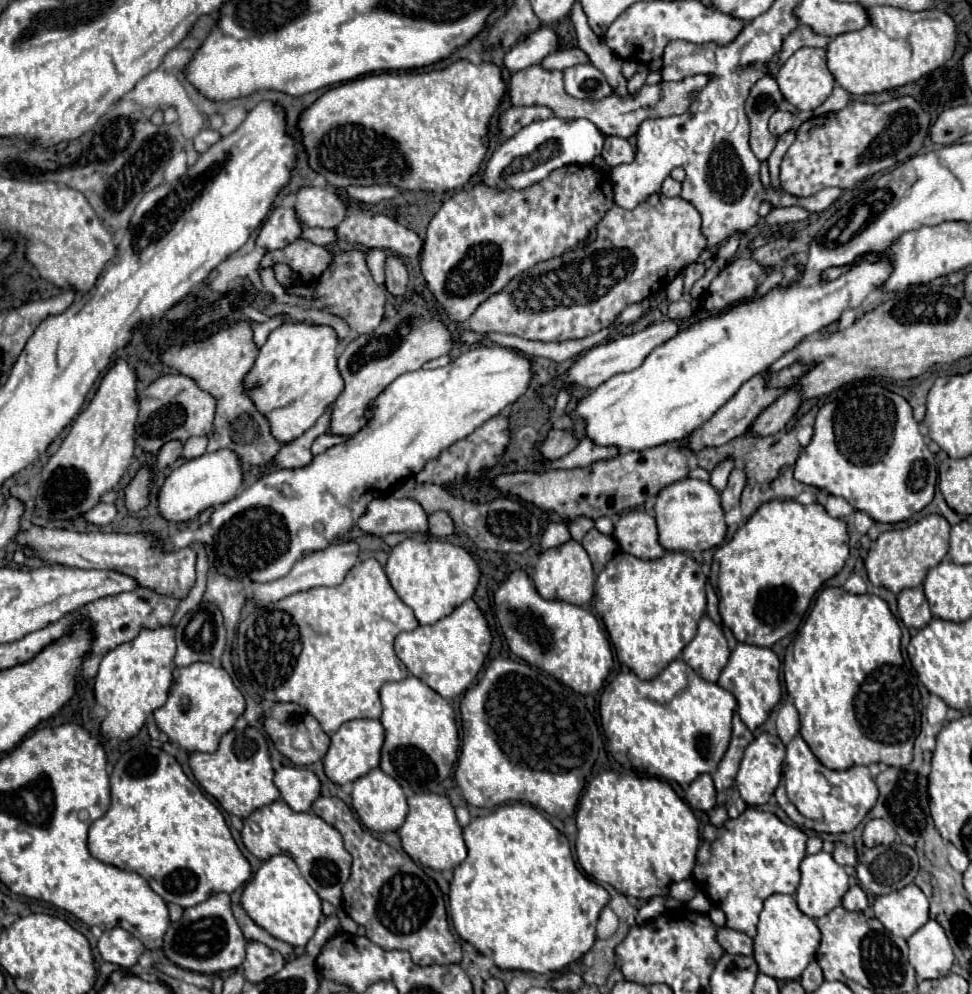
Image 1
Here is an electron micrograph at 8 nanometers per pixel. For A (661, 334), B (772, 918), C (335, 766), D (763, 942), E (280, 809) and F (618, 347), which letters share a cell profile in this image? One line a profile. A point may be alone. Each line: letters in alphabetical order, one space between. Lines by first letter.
A F
B D
C
E

